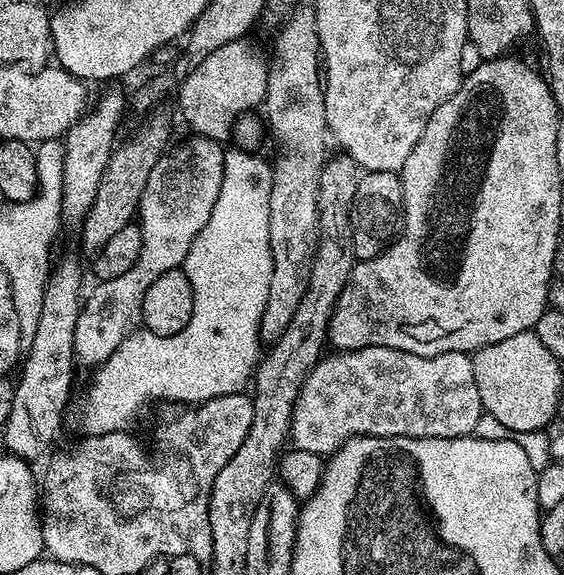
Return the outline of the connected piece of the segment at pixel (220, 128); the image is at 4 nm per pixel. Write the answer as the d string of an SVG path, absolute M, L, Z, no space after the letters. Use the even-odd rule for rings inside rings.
M236 40L222 45L195 64L185 81L179 84L176 99L180 111L192 127L191 132L199 138L226 142L233 134L236 119L263 104L268 88L268 67L246 44L245 40Z

